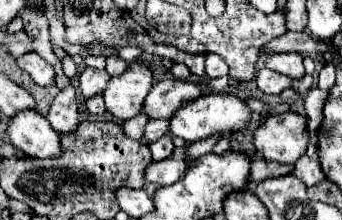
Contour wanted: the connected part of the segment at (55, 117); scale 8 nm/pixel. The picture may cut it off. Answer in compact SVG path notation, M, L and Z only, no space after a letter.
M61 89L61 93L55 97L51 111L47 113L49 123L53 123L53 129L57 133L75 133L79 123L81 123L81 115L77 109L77 97L75 97L75 89Z

